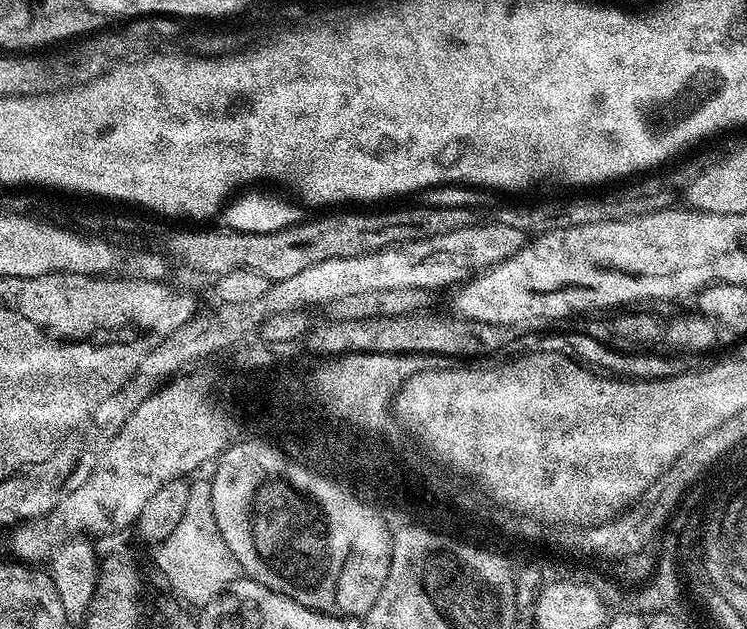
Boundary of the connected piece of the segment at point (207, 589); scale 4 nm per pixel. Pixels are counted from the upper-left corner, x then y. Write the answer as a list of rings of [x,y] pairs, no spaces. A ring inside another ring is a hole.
[[[193,479],[188,489],[190,502],[186,502],[186,514],[182,514],[174,534],[159,541],[156,568],[186,603],[203,606],[222,595],[231,584],[235,584],[241,570],[234,554],[230,554],[230,546],[226,546],[226,538],[222,538],[214,518],[211,479]]]

